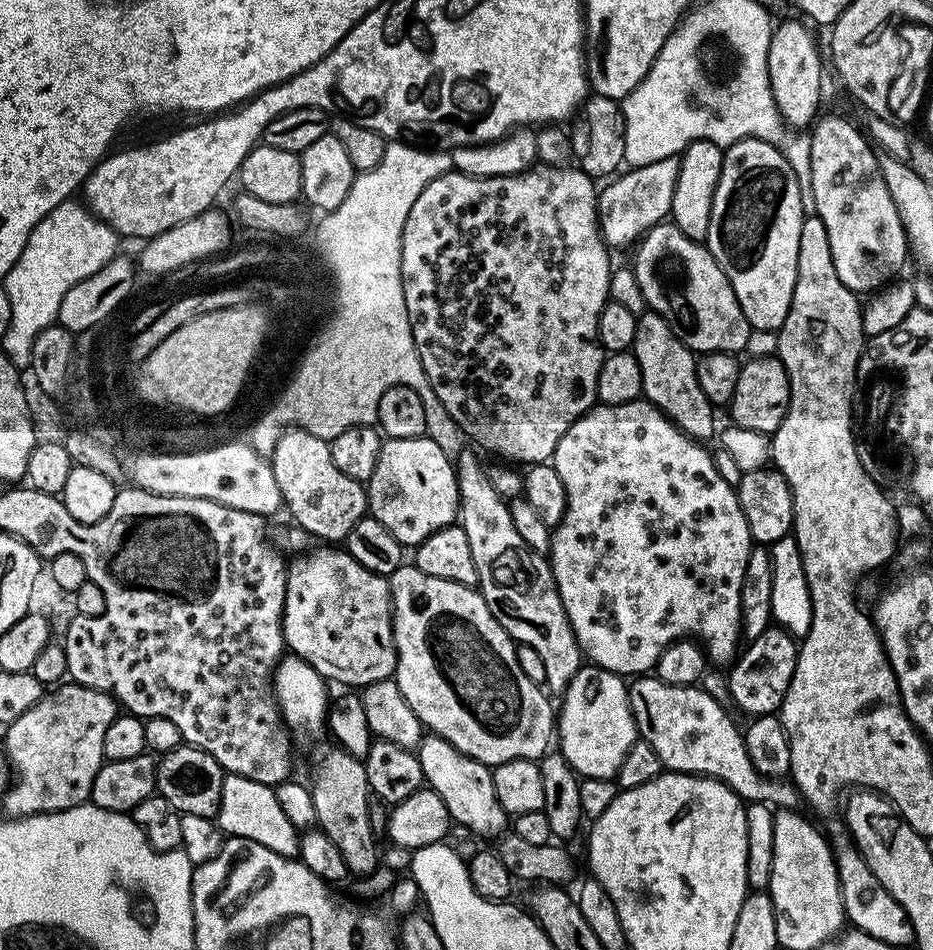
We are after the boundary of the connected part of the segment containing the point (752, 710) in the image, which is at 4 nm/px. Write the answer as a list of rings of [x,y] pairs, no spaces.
[[[770,626],[756,640],[747,645],[748,649],[741,651],[731,665],[732,673],[728,676],[728,692],[732,700],[745,712],[745,717],[770,716],[779,709],[781,702],[786,698],[786,690],[790,686],[790,678],[794,678],[794,666],[798,651],[797,637],[779,626]]]

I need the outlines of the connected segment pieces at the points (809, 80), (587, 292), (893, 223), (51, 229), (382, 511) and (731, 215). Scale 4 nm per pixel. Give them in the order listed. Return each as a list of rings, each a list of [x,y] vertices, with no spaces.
[[[795,19],[784,20],[781,24],[779,21],[773,27],[768,51],[768,73],[770,90],[785,125],[792,130],[804,130],[817,119],[821,111],[820,87],[824,84],[824,72],[820,69],[820,52],[812,37],[813,29],[803,19]]]
[[[539,162],[516,176],[467,176],[453,170],[434,178],[434,182],[430,182],[422,194],[418,194],[414,206],[410,206],[410,214],[402,230],[402,294],[406,298],[406,314],[412,323],[412,337],[422,370],[434,394],[438,394],[438,402],[442,402],[450,418],[454,418],[461,433],[471,443],[473,440],[477,449],[485,448],[501,456],[504,462],[531,466],[551,461],[562,434],[566,434],[574,421],[597,403],[598,374],[606,355],[598,339],[598,322],[610,300],[608,287],[612,284],[612,260],[608,257],[610,248],[600,236],[598,188],[592,184],[595,184],[593,177],[575,166],[555,168]]]
[[[823,116],[815,121],[808,136],[815,215],[820,216],[822,226],[826,226],[826,235],[830,238],[830,254],[834,254],[834,270],[838,270],[838,278],[842,278],[842,282],[852,292],[872,294],[893,283],[901,275],[900,267],[904,259],[910,256],[908,236],[904,233],[900,215],[894,206],[894,198],[890,198],[890,190],[886,190],[886,178],[882,178],[878,155],[869,137],[865,133],[864,137],[850,121],[840,116]]]
[[[69,198],[59,204],[30,234],[18,262],[2,278],[2,286],[10,298],[10,330],[2,337],[2,350],[10,358],[10,362],[18,370],[32,367],[32,347],[42,330],[53,327],[57,323],[62,306],[62,298],[66,298],[66,290],[86,278],[90,278],[102,266],[106,266],[117,255],[116,243],[118,237],[109,224],[104,224],[89,212],[83,203]]]
[[[425,434],[412,438],[385,439],[380,446],[378,466],[366,481],[368,511],[402,546],[421,544],[430,534],[457,523],[460,495],[453,461]]]
[[[758,138],[739,140],[724,148],[722,174],[718,178],[718,190],[714,190],[706,247],[714,262],[718,262],[722,274],[726,274],[751,329],[777,331],[786,322],[798,278],[798,237],[802,234],[804,218],[798,178],[779,148]]]

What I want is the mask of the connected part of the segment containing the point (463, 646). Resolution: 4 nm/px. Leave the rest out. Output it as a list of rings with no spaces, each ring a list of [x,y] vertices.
[[[405,562],[398,570],[392,572],[392,575],[388,577],[388,589],[392,591],[392,629],[396,643],[394,679],[398,690],[402,690],[406,702],[410,702],[410,707],[414,709],[414,714],[418,714],[425,729],[433,736],[446,738],[446,742],[450,742],[450,746],[462,750],[462,754],[489,766],[511,760],[539,761],[540,757],[549,751],[550,745],[548,743],[551,740],[553,743],[554,740],[554,704],[551,704],[553,701],[549,699],[541,685],[530,682],[530,678],[526,678],[526,674],[522,674],[522,666],[518,666],[516,641],[508,635],[507,630],[498,622],[498,618],[494,618],[494,614],[490,614],[490,606],[486,606],[479,591],[458,582],[450,582],[446,578],[434,578],[430,574],[422,574],[422,570],[418,570],[415,563],[412,562]]]

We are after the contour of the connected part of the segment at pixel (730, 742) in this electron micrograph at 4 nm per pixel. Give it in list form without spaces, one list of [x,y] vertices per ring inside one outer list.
[[[641,674],[628,684],[628,701],[630,702],[630,710],[632,717],[636,723],[636,730],[639,739],[650,742],[650,746],[654,746],[654,750],[658,750],[658,758],[661,765],[669,772],[691,772],[698,776],[711,776],[713,780],[722,781],[727,788],[729,788],[735,796],[739,796],[745,802],[754,804],[766,804],[776,810],[796,810],[801,807],[802,801],[800,798],[800,791],[796,785],[784,778],[773,778],[770,776],[763,776],[758,774],[758,770],[754,770],[754,762],[750,762],[750,754],[746,754],[746,742],[744,741],[744,734],[741,725],[736,725],[734,721],[728,717],[728,712],[711,696],[708,692],[703,692],[703,687],[693,686],[691,688],[683,688],[682,686],[670,686],[666,682],[662,682],[655,674]]]

